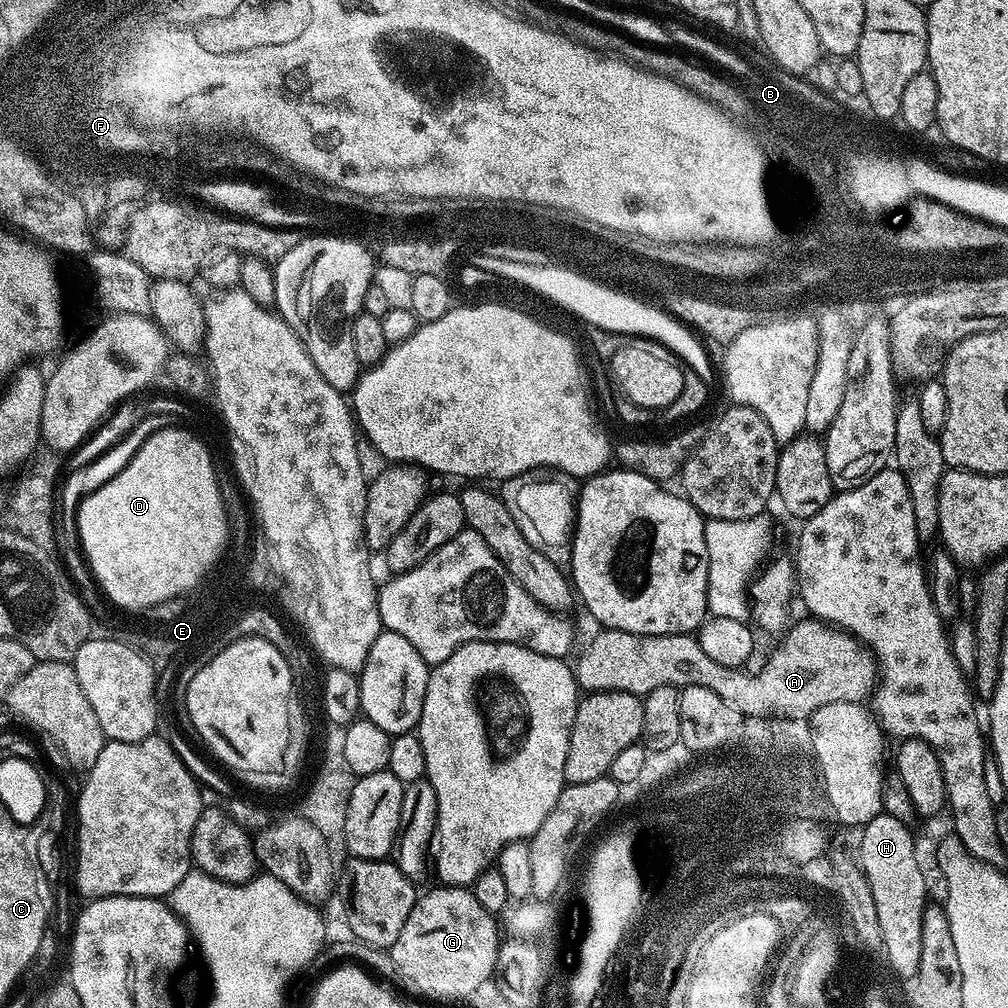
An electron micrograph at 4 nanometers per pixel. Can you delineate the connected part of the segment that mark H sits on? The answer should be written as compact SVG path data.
M875 816L863 825L860 836L860 858L858 864L863 869L872 890L879 901L880 922L885 931L888 951L895 961L896 969L902 973L918 970L918 957L922 955L922 914L928 888L924 885L924 872L916 857L916 844L912 841L913 829L898 822L898 818Z

